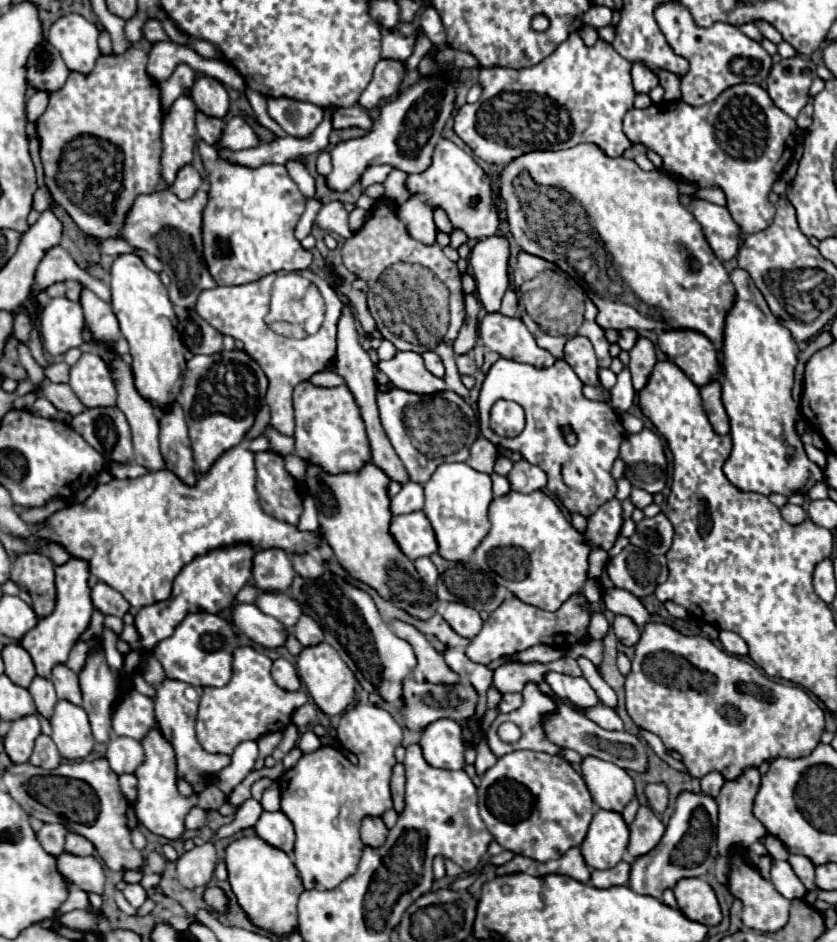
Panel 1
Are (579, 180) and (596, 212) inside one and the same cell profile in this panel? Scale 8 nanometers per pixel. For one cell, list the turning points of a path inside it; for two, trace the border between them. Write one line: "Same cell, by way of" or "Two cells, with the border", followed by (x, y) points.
Same cell, by way of (586, 198)

